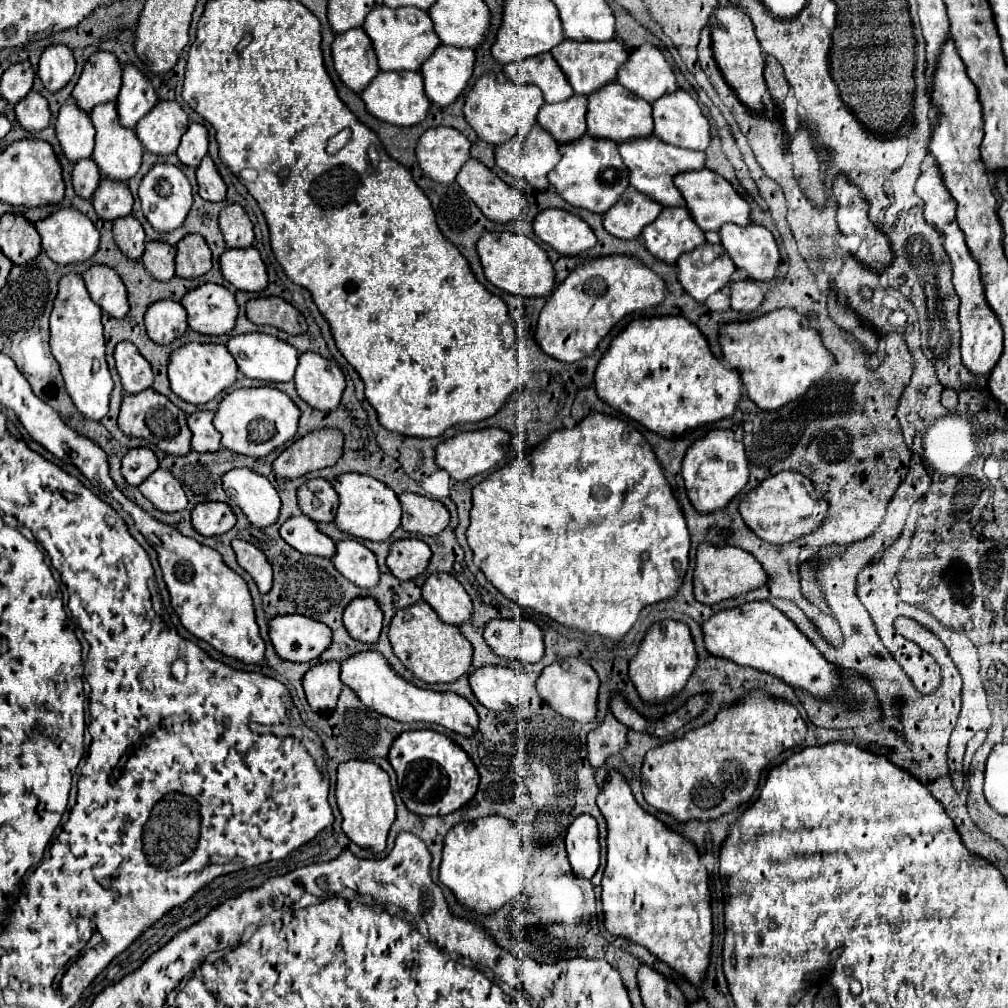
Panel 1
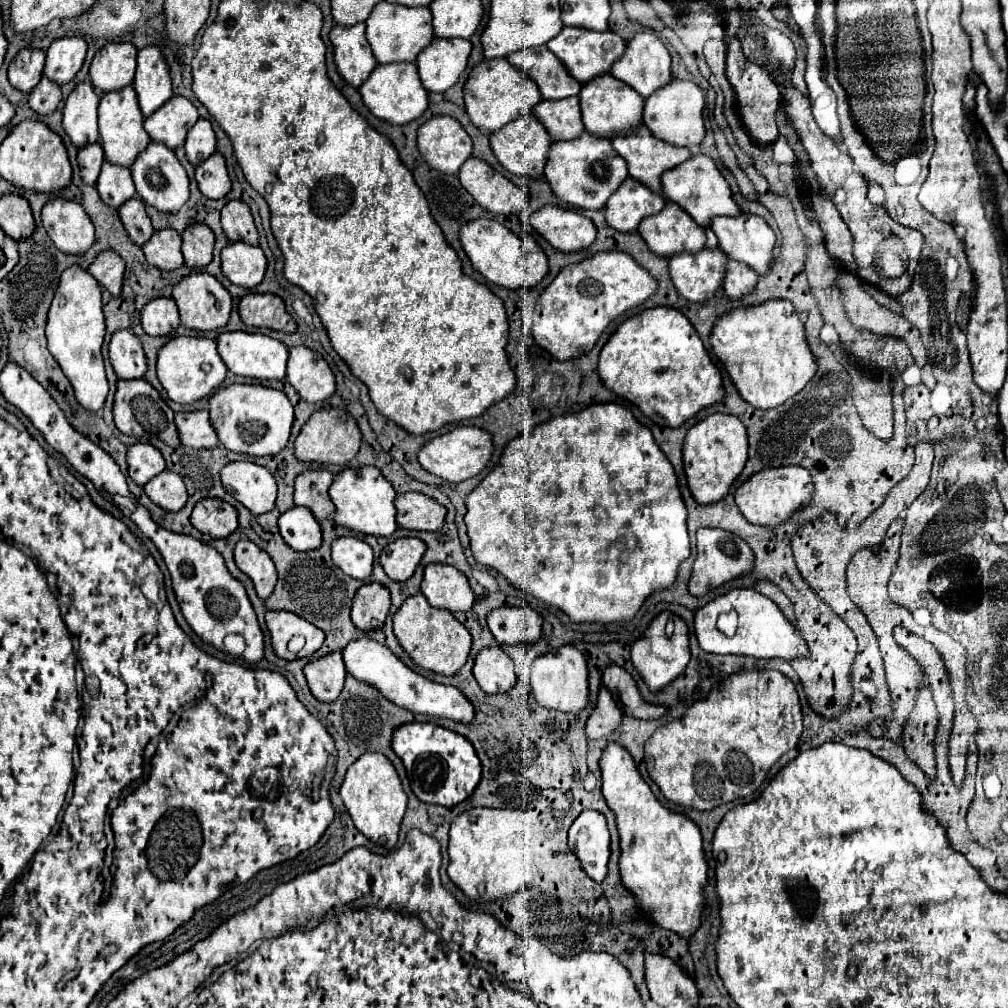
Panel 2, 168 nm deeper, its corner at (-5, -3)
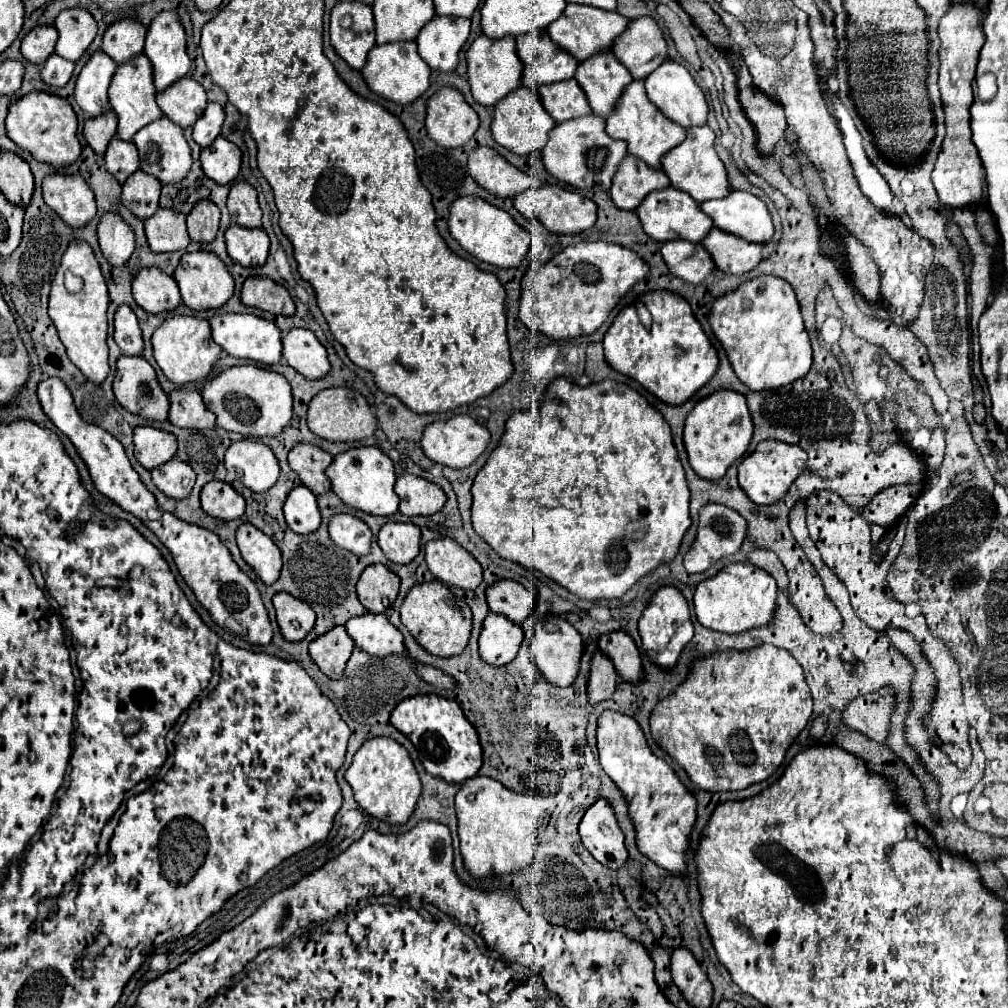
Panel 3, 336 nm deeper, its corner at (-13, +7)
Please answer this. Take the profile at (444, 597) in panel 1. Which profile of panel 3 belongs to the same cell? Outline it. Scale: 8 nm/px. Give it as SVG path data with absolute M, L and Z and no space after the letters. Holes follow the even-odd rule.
M453 539L429 541L425 545L425 559L429 571L449 587L475 589L483 581L481 565Z

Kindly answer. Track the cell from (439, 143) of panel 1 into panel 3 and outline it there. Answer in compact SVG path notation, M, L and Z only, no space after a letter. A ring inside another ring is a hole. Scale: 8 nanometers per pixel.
M443 87L427 101L425 125L437 145L453 149L463 147L475 135L479 117L457 89Z

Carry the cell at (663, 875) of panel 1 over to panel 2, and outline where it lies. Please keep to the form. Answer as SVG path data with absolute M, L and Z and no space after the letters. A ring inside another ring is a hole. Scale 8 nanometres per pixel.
M609 743L599 759L601 779L603 779L603 797L609 805L609 809L615 813L619 835L621 835L621 879L627 889L633 891L643 915L651 919L655 925L663 929L671 929L683 937L689 937L695 933L695 929L701 923L701 911L703 911L703 887L707 885L707 863L703 859L703 841L699 827L683 813L675 813L667 807L663 807L647 781L641 777L637 763L633 761L631 753L619 745Z

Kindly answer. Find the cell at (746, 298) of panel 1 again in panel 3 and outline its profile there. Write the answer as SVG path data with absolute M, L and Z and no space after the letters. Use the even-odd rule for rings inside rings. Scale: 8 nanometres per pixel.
M713 227L709 231L703 245L709 249L717 269L721 269L727 275L749 273L761 261L761 245L749 243L749 241L745 241L733 233L725 233L717 227Z

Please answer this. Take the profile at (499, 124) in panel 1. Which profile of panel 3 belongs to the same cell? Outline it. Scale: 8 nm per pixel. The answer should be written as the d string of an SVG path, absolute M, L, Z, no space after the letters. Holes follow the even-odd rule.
M485 35L477 37L467 51L467 65L467 81L471 85L471 93L483 107L497 105L501 99L523 85L523 63L517 55L513 37L507 37L505 41L489 41Z

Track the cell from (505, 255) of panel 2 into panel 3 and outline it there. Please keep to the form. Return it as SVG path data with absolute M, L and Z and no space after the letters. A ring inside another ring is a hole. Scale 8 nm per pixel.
M461 197L453 203L449 217L449 231L459 241L459 245L467 249L473 257L503 269L521 267L531 249L531 235L523 227L519 227L507 211L479 197Z

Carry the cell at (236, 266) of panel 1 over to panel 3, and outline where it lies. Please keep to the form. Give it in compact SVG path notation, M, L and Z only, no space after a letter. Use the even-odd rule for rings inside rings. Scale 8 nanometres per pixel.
M231 225L225 231L227 253L243 267L263 267L269 255L269 237L263 229L245 229Z

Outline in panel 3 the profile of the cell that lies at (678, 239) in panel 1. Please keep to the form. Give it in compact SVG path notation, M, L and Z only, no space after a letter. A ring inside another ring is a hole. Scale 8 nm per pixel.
M673 187L663 189L661 193L649 193L649 197L641 203L641 209L637 209L637 215L641 219L643 231L659 243L673 241L673 239L701 243L713 227L713 219L701 211L699 203L693 201L693 197L689 197L689 193L673 189Z

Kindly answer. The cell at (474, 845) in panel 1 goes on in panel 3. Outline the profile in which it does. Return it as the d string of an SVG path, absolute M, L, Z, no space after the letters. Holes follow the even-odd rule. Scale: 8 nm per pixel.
M473 777L461 785L455 797L455 811L459 819L459 839L465 869L483 879L491 871L497 875L509 875L531 865L537 849L537 827L541 811L533 797L519 795L501 787L491 777Z

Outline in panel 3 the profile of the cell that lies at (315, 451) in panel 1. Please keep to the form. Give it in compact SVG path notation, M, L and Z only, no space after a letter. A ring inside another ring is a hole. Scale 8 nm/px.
M331 387L319 391L311 403L309 403L309 413L307 413L307 425L309 429L331 443L355 443L359 439L371 437L377 429L377 419L369 411L369 405L361 393L355 389L347 387Z

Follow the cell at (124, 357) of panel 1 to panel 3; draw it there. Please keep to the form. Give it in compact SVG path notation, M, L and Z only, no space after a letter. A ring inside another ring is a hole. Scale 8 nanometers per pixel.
M121 305L115 313L115 343L123 355L141 357L143 355L143 335L135 313L129 305Z

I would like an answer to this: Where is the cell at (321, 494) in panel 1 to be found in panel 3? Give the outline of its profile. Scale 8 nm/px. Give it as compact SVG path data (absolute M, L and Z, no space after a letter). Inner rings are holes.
M299 443L289 451L289 465L299 475L301 483L315 495L325 495L331 491L331 483L325 469L333 463L333 457L315 445Z

